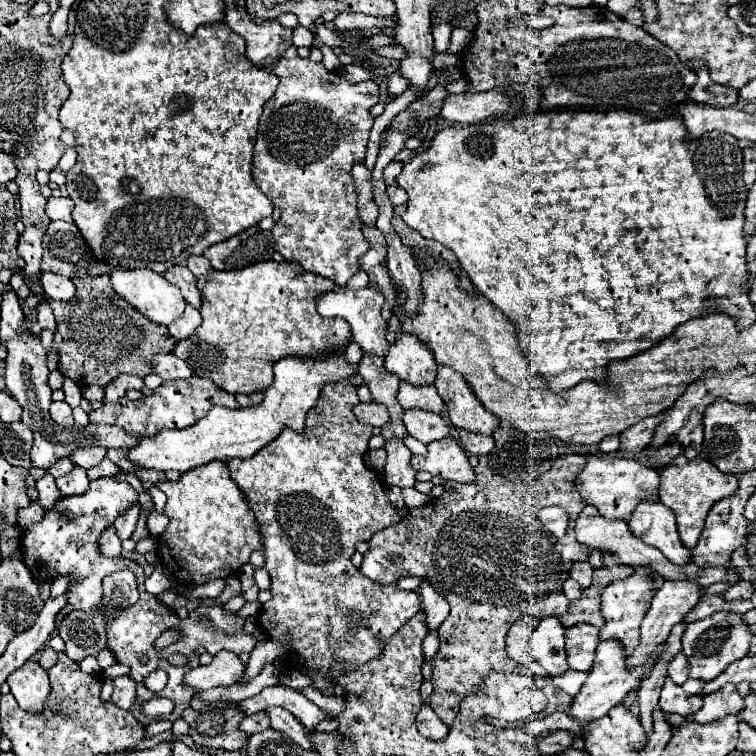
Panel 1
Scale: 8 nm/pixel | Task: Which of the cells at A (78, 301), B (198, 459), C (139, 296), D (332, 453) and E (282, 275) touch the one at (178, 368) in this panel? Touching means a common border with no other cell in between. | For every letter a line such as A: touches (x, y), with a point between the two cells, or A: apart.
A: touches (158, 354)
B: apart
C: apart
D: apart
E: touches (184, 362)

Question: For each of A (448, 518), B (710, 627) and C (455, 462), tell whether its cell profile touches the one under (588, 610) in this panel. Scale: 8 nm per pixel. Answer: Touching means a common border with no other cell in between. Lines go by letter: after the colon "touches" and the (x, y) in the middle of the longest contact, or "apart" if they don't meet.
A: touches (566, 611)
B: apart
C: apart

